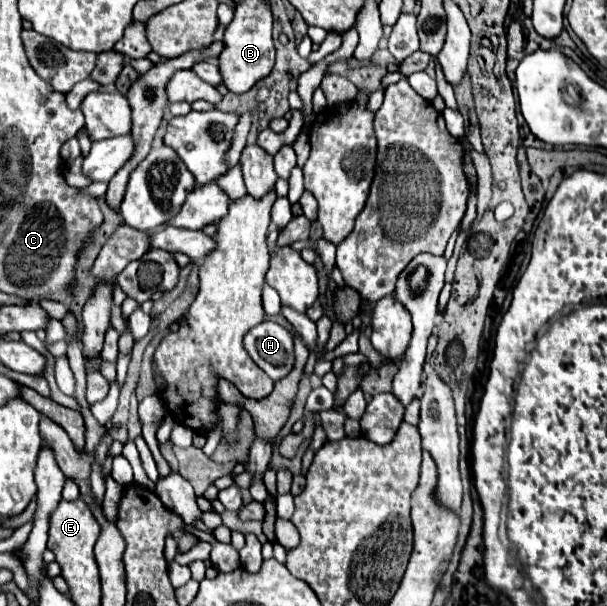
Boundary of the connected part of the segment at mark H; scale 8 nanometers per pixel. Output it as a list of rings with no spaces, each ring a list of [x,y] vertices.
[[[264,321],[250,329],[244,337],[244,345],[252,361],[262,367],[272,381],[286,377],[294,367],[292,333],[274,321]]]

